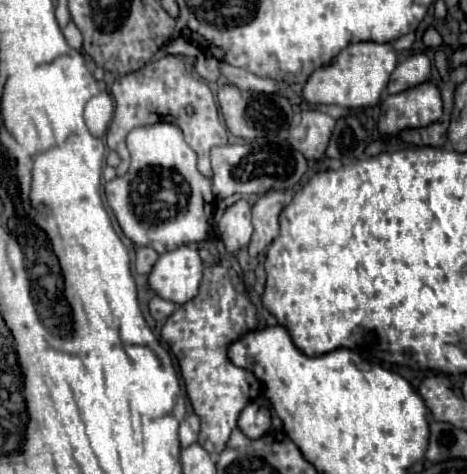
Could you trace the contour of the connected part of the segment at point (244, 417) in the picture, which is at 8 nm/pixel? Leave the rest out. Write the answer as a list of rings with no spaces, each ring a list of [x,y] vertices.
[[[252,402],[250,406],[246,406],[242,410],[240,420],[238,420],[238,428],[248,438],[260,438],[270,430],[270,420],[272,420],[272,410]]]

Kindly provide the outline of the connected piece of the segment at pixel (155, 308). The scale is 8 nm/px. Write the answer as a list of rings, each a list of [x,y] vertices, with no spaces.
[[[154,296],[154,298],[150,300],[150,314],[152,314],[152,318],[158,320],[158,322],[166,322],[166,318],[168,318],[174,310],[176,310],[176,304],[170,302],[170,300],[164,300],[164,298],[160,298],[160,296]]]

